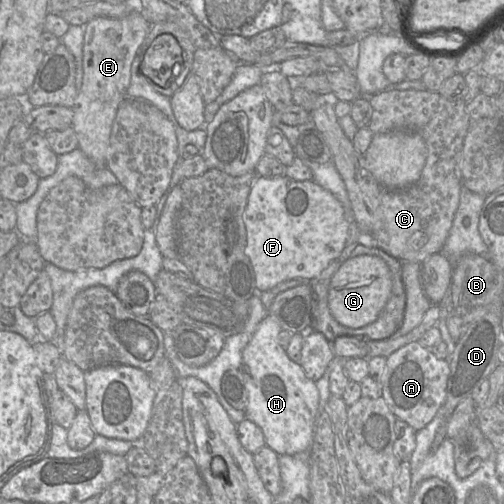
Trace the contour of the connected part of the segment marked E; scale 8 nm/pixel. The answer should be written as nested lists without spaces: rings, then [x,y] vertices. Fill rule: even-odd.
[[[133,10],[122,18],[98,17],[84,26],[83,83],[72,106],[74,116],[71,127],[77,136],[78,148],[97,165],[106,166],[106,151],[112,124],[119,105],[127,98],[127,89],[131,79],[131,65],[150,28],[151,24],[137,10]]]

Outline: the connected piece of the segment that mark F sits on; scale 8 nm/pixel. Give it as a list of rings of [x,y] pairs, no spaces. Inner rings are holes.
[[[285,174],[257,176],[243,213],[246,228],[245,254],[255,273],[255,286],[261,292],[291,279],[314,279],[340,256],[346,246],[349,222],[340,201],[313,180],[297,181]]]

